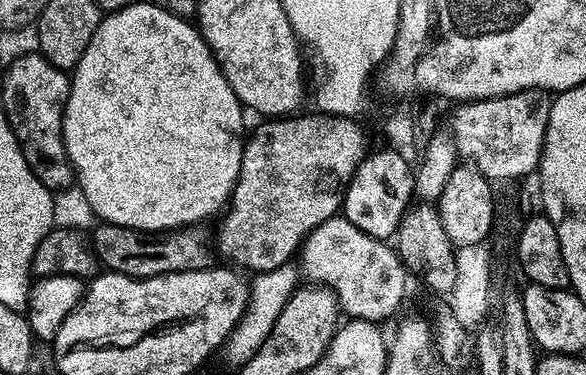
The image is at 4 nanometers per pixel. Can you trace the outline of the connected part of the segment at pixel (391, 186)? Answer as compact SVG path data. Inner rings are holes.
M393 150L376 152L359 163L350 185L346 187L346 197L342 200L341 215L346 217L352 226L364 230L377 240L389 241L397 233L403 216L411 207L410 195L416 192L414 187L415 173L411 161L405 160Z

